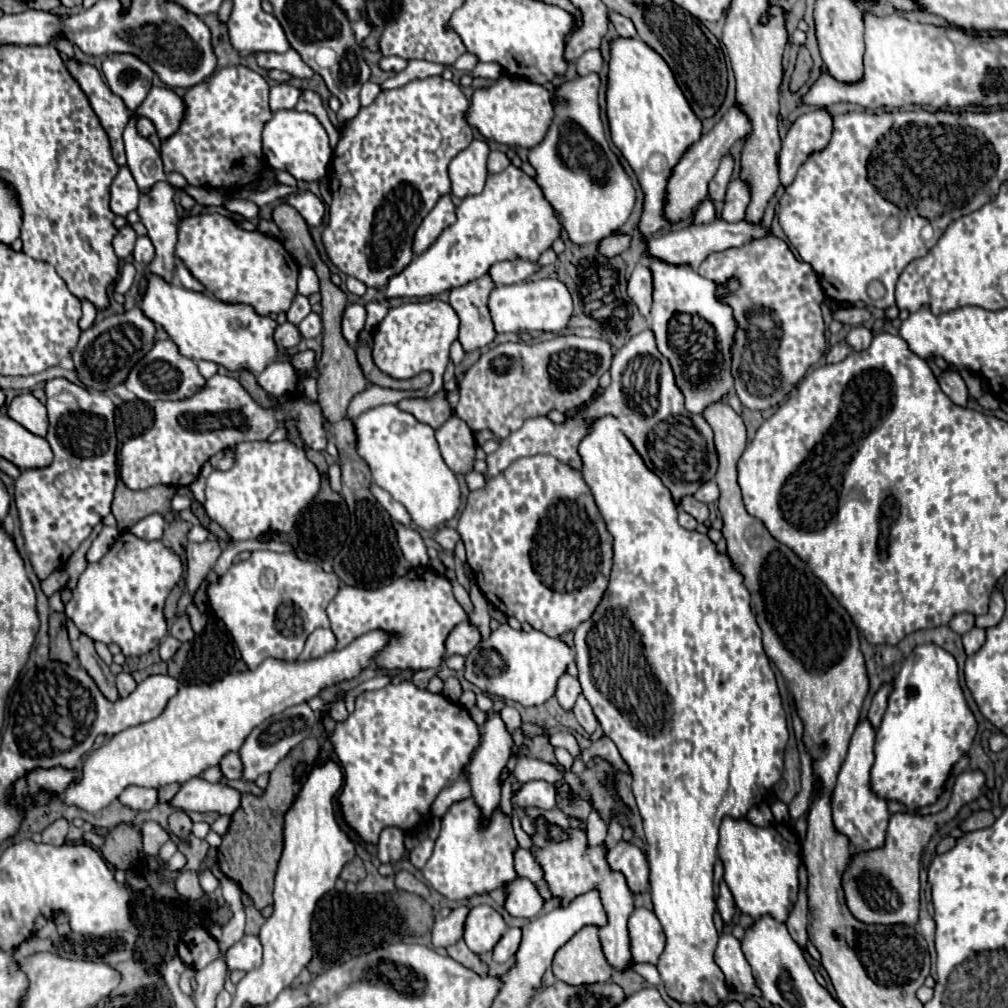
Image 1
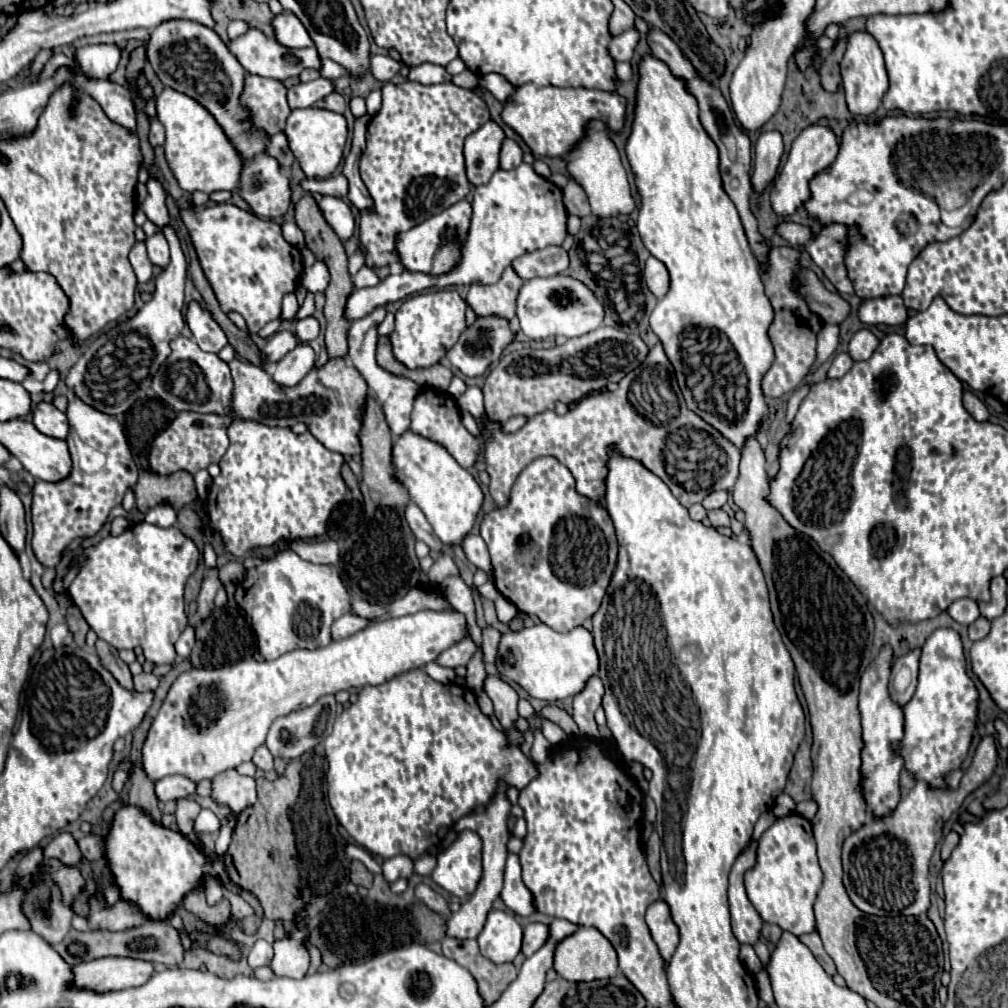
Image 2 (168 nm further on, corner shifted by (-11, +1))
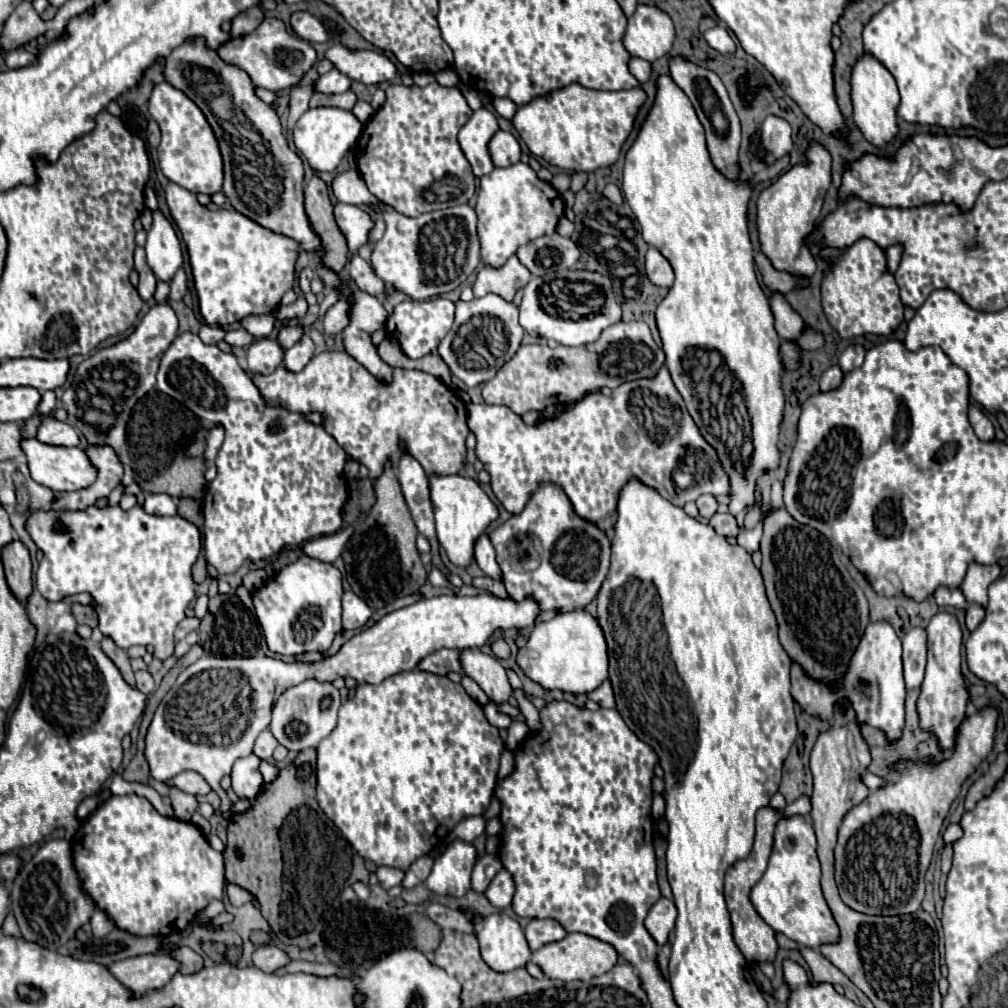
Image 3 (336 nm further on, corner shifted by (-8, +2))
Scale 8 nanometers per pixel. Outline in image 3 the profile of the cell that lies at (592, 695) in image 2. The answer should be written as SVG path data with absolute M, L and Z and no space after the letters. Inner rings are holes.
M605 680L597 690L587 694L589 700L595 700L603 708L615 708L615 698L613 698L613 686L609 680Z

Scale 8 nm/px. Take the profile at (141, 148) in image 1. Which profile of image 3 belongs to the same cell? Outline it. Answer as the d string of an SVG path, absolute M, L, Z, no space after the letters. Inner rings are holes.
M159 210L153 212L153 226L147 232L145 250L147 250L147 264L153 270L153 274L163 282L171 282L171 278L183 264L183 254L181 254L181 242L171 222Z

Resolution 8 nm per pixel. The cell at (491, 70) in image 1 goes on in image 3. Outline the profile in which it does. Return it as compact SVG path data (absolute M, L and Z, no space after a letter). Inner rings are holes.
M495 98L493 104L495 104L497 114L503 116L503 118L507 118L507 120L511 120L515 116L515 112L517 112L517 106L509 98Z

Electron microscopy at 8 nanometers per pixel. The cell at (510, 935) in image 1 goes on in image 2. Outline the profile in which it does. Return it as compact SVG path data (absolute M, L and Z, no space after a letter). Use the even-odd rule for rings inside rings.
M528 923L524 927L524 939L522 939L522 953L526 957L530 957L532 953L536 953L548 937L548 925L544 923Z

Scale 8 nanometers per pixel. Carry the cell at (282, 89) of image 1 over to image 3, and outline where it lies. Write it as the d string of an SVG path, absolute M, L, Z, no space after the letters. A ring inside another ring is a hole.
M333 68L331 72L319 76L315 90L323 92L323 94L337 94L337 92L347 92L351 88L353 80L347 74L341 74L337 68Z

